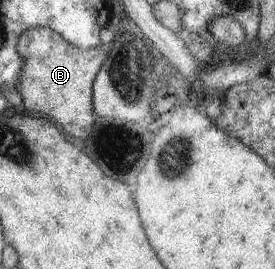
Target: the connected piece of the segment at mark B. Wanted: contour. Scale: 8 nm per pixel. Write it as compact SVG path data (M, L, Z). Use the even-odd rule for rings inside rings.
M44 25L26 30L18 40L17 50L24 60L17 83L24 107L32 113L41 113L56 124L59 123L68 135L86 141L92 126L99 121L93 110L93 83L106 59L107 47L98 45L93 48L79 48L68 43L59 32L52 31L52 28Z

